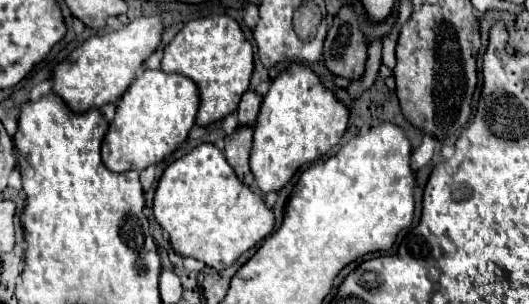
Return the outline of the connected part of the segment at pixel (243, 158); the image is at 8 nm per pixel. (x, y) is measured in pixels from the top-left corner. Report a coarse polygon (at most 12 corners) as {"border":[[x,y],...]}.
{"border":[[253,126],[225,136],[225,156],[237,176],[253,186],[249,168]]}

